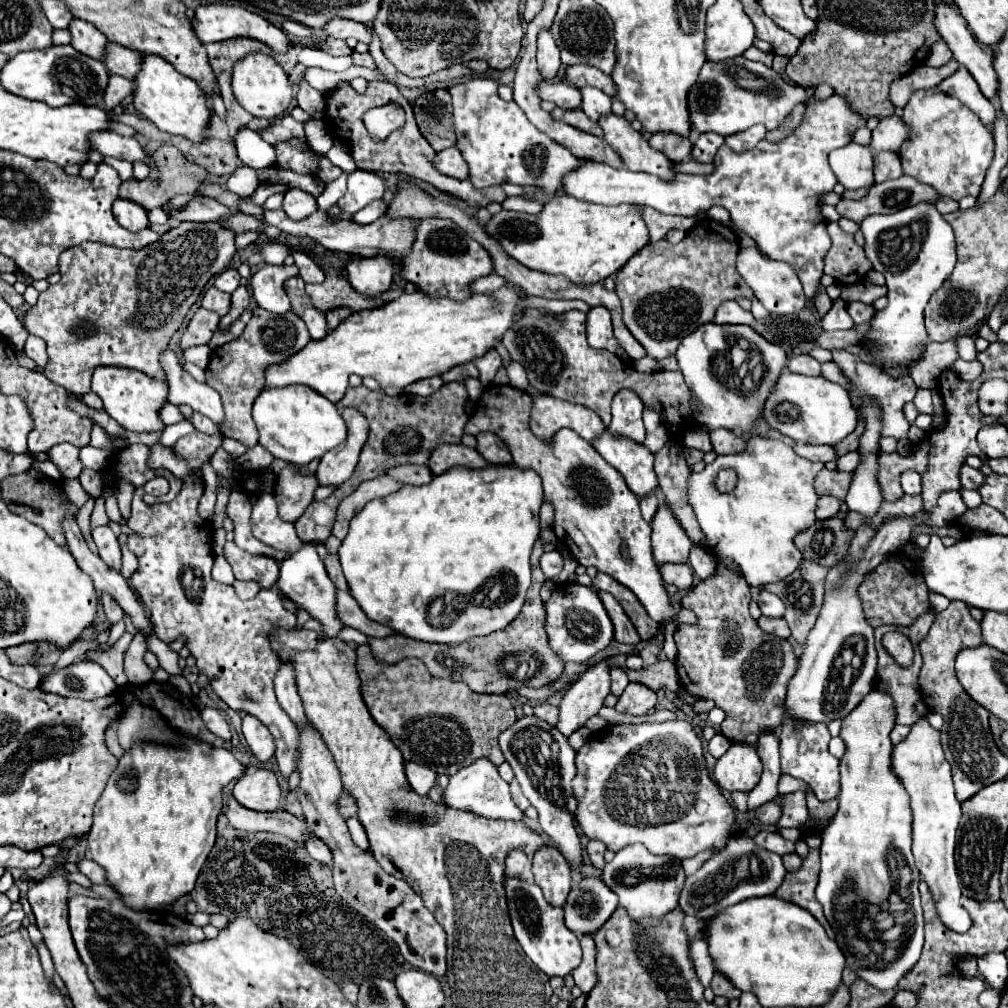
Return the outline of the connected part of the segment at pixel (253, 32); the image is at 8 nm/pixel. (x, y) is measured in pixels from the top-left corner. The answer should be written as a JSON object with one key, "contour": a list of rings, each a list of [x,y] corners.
{"contour":[[[225,4],[199,6],[191,24],[195,28],[195,34],[205,44],[207,42],[223,42],[223,40],[231,40],[231,38],[239,38],[241,36],[241,38],[253,38],[253,40],[259,40],[259,42],[267,44],[275,54],[285,54],[293,46],[293,40],[283,30],[275,28],[271,22],[263,20],[261,16],[257,16],[253,12],[247,12],[241,6],[225,6]]]}

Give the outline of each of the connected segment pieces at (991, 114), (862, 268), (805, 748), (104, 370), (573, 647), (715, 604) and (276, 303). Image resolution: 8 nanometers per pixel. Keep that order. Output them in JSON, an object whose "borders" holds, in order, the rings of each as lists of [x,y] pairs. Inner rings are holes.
{"borders":[[[[959,66],[959,70],[955,74],[951,74],[949,78],[945,78],[941,84],[939,84],[939,90],[943,90],[945,94],[951,94],[955,98],[959,98],[969,110],[973,110],[981,122],[991,128],[993,126],[993,120],[995,120],[995,106],[981,94],[975,78],[963,68]]],[[[829,222],[827,230],[833,240],[833,246],[825,258],[825,274],[833,276],[841,286],[861,282],[873,268],[863,248],[857,246],[853,234],[843,232],[837,222]]],[[[785,718],[779,740],[781,740],[781,770],[783,770],[783,774],[805,780],[819,800],[837,798],[837,794],[839,794],[839,760],[835,756],[831,756],[827,750],[827,744],[831,740],[827,724],[803,724],[803,722],[795,722],[795,720]]],[[[99,366],[93,372],[91,392],[95,392],[103,400],[105,412],[127,430],[161,432],[165,428],[165,424],[159,418],[159,410],[167,402],[167,384],[161,380],[149,378],[139,370],[125,370],[119,366]]],[[[577,582],[555,586],[551,598],[547,600],[547,636],[551,648],[563,662],[589,662],[605,650],[613,642],[613,624],[597,590]]],[[[717,560],[715,576],[691,588],[683,598],[683,608],[693,610],[699,624],[681,624],[673,638],[677,644],[675,666],[681,686],[697,698],[715,700],[715,704],[725,710],[725,722],[719,726],[723,736],[735,744],[749,744],[755,748],[761,734],[781,728],[785,688],[799,660],[787,640],[765,634],[757,626],[757,620],[749,614],[749,602],[749,586],[741,574],[727,570],[727,566]],[[763,644],[767,644],[767,676],[763,668]]],[[[265,266],[257,274],[251,276],[251,290],[253,298],[263,310],[269,310],[273,314],[287,314],[291,310],[289,298],[283,290],[283,282],[291,276],[297,276],[297,266]]]]}

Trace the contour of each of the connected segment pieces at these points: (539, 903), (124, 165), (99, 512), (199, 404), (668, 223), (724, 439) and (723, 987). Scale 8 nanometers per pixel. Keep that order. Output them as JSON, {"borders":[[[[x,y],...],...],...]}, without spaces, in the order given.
{"borders":[[[[517,878],[505,880],[505,892],[515,938],[519,940],[523,952],[531,958],[531,962],[549,978],[565,978],[567,974],[571,974],[581,962],[581,946],[579,938],[573,932],[569,932],[563,924],[563,908],[549,906],[537,884],[527,884]]],[[[105,158],[103,162],[109,164],[109,166],[113,166],[113,168],[119,172],[119,178],[121,178],[123,182],[131,178],[131,172],[133,172],[133,164],[131,164],[131,162],[119,160],[119,158]]],[[[99,496],[95,500],[95,510],[91,514],[91,528],[97,528],[97,526],[107,526],[109,524],[109,518],[105,514],[105,496]]],[[[169,346],[161,352],[161,368],[169,384],[169,402],[175,406],[191,406],[193,410],[209,416],[215,424],[221,424],[223,406],[219,394],[211,386],[195,382],[193,376],[183,368],[177,352]]],[[[643,208],[643,218],[645,218],[645,222],[647,222],[647,226],[649,226],[649,234],[651,234],[651,242],[657,242],[657,240],[661,240],[661,238],[665,238],[665,234],[669,232],[669,230],[683,230],[683,232],[687,232],[687,230],[691,230],[691,226],[693,226],[693,222],[697,224],[697,218],[681,218],[681,216],[665,216],[665,214],[661,214],[661,212],[657,212],[657,210],[651,210],[651,208]]],[[[715,430],[711,432],[711,444],[717,454],[737,454],[745,448],[745,440],[731,430]]],[[[715,974],[713,976],[713,982],[711,982],[711,988],[713,988],[713,994],[715,996],[723,996],[727,1000],[735,1000],[741,996],[741,990],[737,990],[735,986],[731,986],[731,982],[727,978],[723,978],[721,974]]]]}

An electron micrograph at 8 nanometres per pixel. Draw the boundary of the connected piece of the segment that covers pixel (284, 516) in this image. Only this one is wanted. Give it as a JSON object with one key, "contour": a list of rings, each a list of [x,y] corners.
{"contour":[[[285,466],[285,470],[277,474],[273,488],[275,490],[273,496],[277,500],[281,520],[293,524],[313,502],[317,486],[319,486],[317,476],[313,474],[303,476],[293,466]]]}

